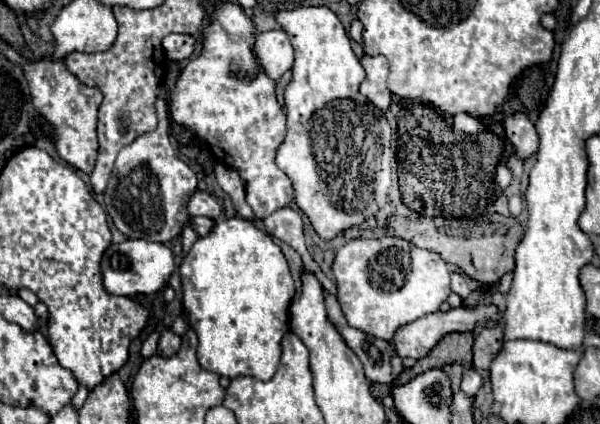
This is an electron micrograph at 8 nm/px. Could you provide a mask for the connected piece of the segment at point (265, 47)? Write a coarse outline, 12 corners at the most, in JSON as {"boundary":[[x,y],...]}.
{"boundary":[[283,30],[255,36],[253,54],[271,80],[293,66]]}

